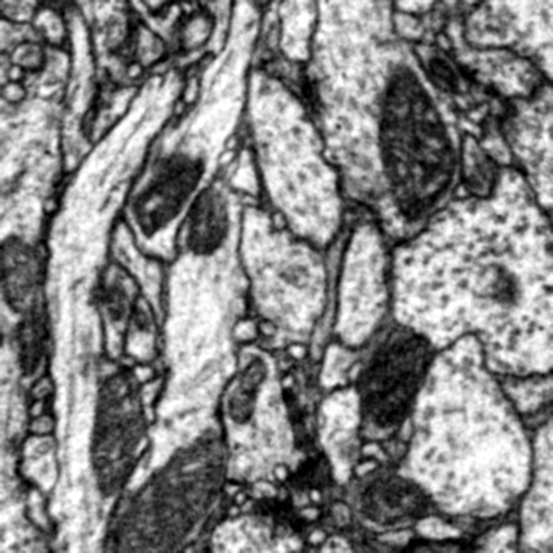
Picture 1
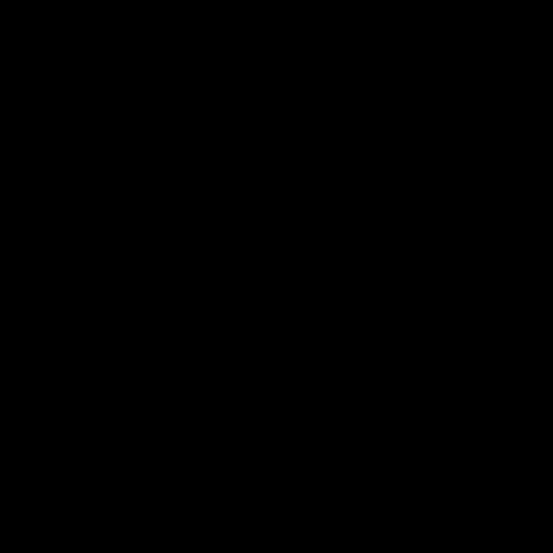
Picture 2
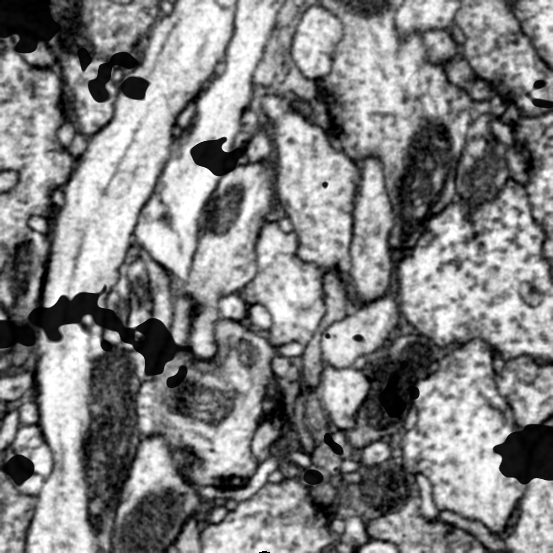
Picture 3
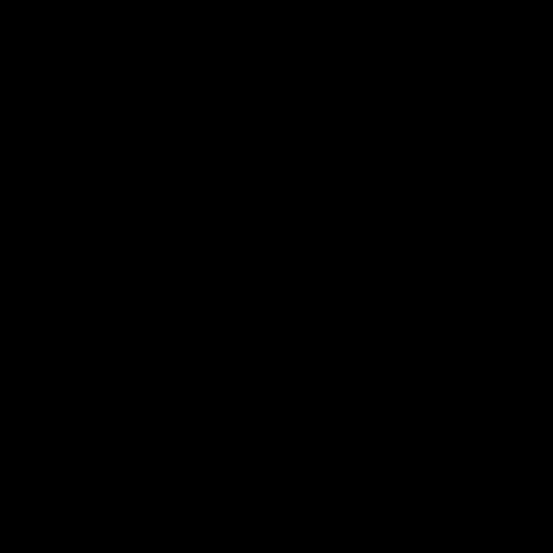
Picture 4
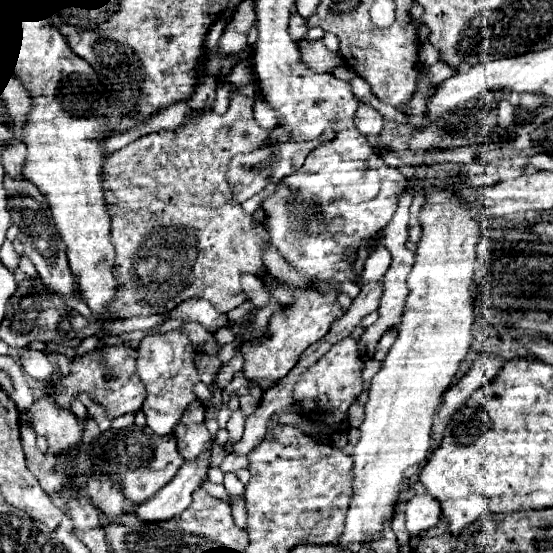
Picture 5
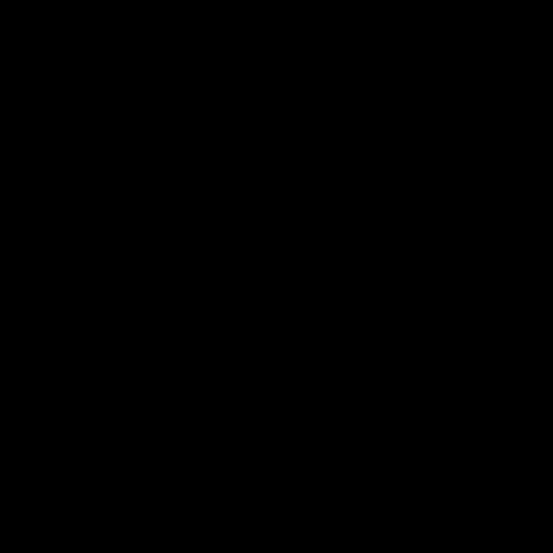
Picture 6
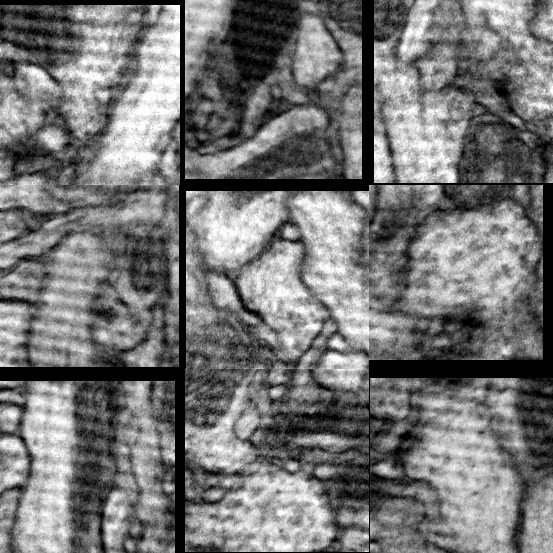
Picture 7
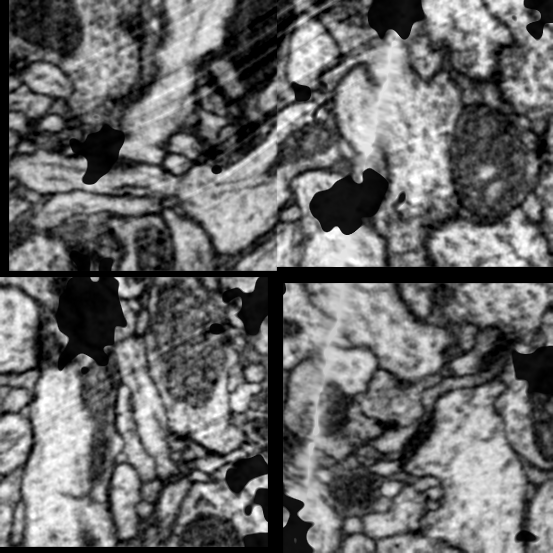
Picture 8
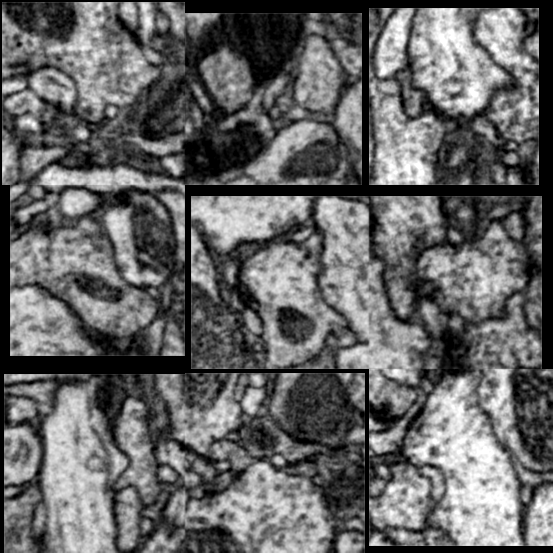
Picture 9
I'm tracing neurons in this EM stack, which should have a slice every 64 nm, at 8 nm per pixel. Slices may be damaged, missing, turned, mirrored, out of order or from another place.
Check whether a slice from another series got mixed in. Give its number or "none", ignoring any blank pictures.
5

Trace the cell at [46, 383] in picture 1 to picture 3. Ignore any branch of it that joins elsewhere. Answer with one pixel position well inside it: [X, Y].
[10, 389]

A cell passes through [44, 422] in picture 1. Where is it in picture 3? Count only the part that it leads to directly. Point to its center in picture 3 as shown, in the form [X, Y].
[29, 414]

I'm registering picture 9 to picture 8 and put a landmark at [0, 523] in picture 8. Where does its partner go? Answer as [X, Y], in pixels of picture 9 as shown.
[16, 536]

